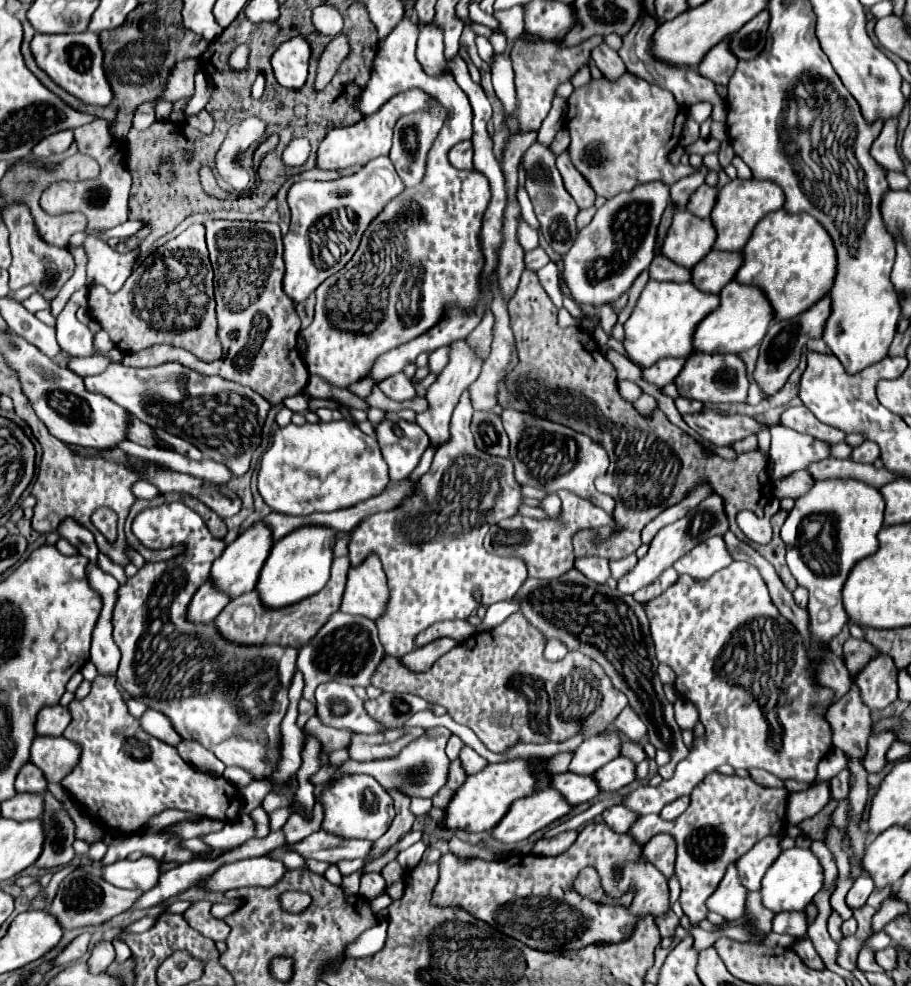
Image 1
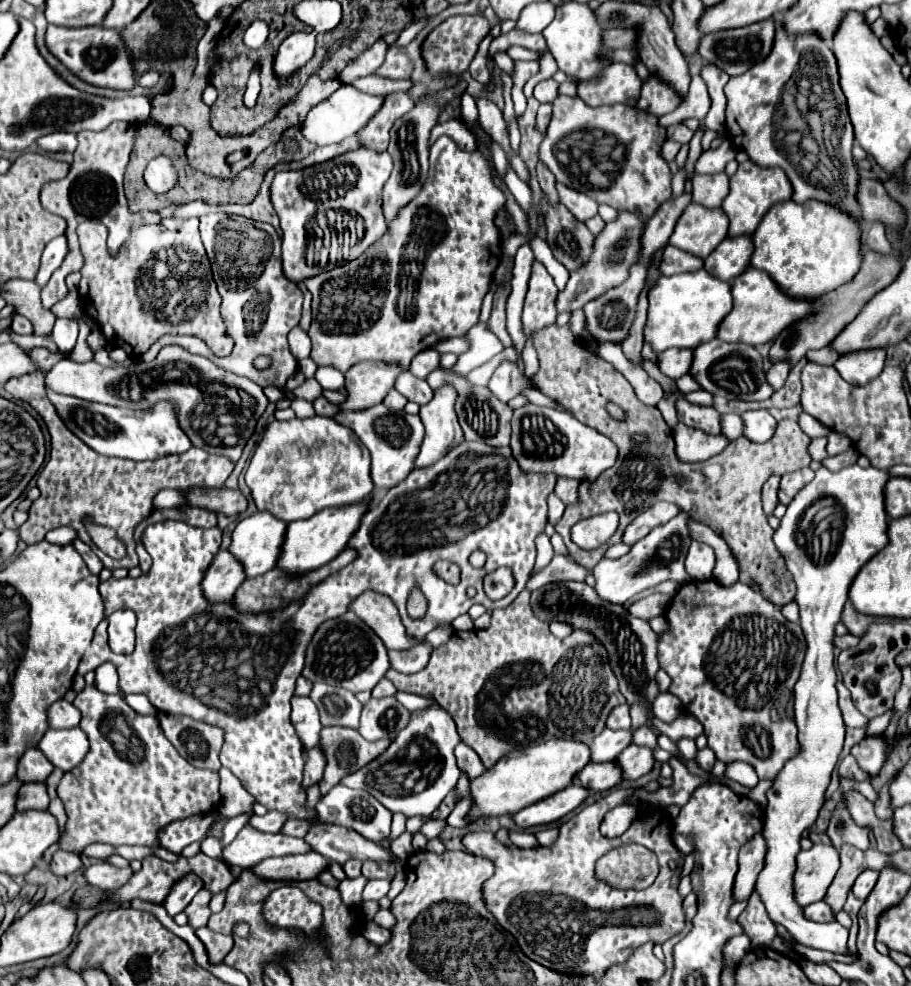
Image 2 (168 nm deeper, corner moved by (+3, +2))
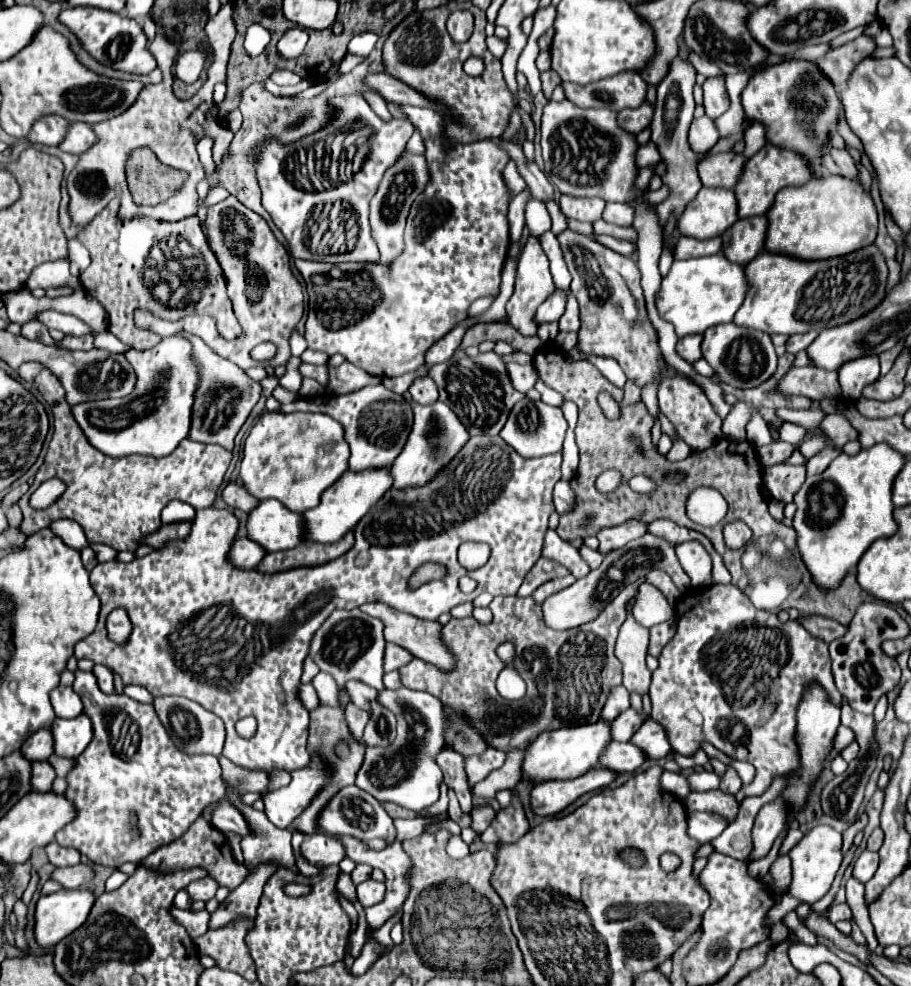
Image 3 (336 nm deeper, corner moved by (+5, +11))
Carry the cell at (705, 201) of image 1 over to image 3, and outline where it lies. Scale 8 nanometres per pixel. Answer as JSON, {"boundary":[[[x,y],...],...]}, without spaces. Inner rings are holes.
{"boundary":[[[733,151],[729,153],[717,153],[709,159],[701,161],[697,171],[703,187],[721,187],[721,189],[733,189],[741,171],[743,171],[745,157],[737,155]]]}

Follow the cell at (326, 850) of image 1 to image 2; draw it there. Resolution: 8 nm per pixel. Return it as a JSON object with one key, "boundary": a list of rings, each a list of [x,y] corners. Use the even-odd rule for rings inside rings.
{"boundary":[[[245,824],[237,834],[235,842],[223,850],[223,860],[231,866],[251,868],[259,860],[271,856],[289,856],[311,852],[311,846],[303,838],[293,838],[285,834],[267,834]]]}

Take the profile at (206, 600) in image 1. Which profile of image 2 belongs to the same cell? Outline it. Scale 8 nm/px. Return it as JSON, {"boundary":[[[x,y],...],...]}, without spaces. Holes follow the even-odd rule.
{"boundary":[[[221,550],[203,578],[203,590],[211,602],[231,600],[245,578],[247,574],[243,564],[231,552]]]}

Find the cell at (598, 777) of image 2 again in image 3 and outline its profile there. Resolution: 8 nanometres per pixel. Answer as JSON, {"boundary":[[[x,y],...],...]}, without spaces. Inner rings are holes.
{"boundary":[[[609,743],[601,753],[601,767],[615,773],[633,773],[645,763],[645,755],[631,743]]]}

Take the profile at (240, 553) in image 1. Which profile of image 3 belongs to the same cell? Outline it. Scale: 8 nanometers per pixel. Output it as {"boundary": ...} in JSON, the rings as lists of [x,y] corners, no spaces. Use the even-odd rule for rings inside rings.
{"boundary":[[[277,499],[259,501],[245,523],[249,539],[261,543],[267,553],[293,549],[303,541],[303,515],[283,507]]]}

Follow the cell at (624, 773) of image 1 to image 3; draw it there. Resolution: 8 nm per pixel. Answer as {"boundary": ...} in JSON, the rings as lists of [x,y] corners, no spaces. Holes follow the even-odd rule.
{"boundary":[[[647,719],[643,727],[633,735],[631,743],[645,751],[647,759],[663,759],[671,753],[671,745],[667,741],[667,731],[653,719]]]}

